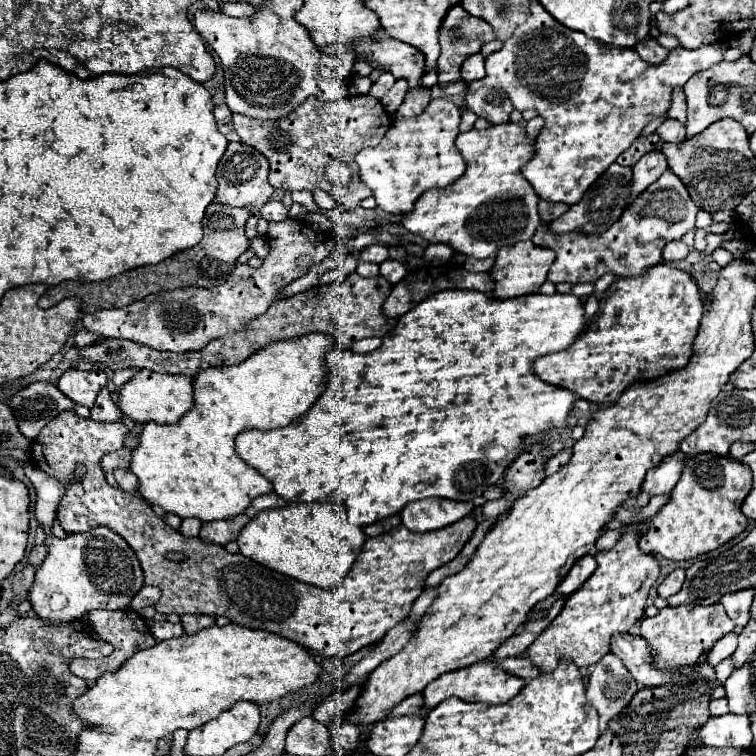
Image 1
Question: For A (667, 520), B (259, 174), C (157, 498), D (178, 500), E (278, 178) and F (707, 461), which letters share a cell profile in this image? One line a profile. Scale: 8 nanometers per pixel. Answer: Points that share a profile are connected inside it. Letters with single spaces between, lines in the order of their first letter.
A F
B
C D
E

